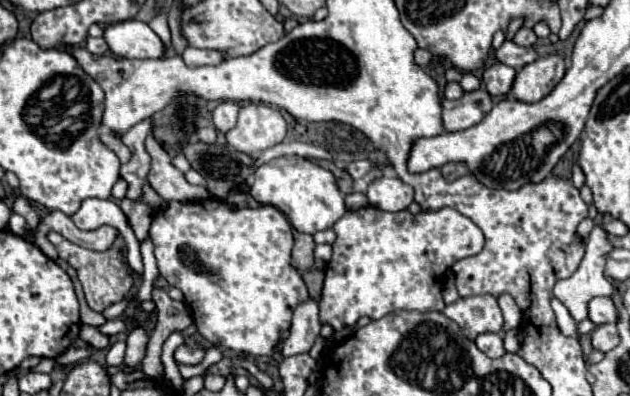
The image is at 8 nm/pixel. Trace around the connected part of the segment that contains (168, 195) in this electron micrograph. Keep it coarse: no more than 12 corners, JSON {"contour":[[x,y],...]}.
{"contour":[[148,135],[150,185],[166,201],[208,199],[190,185],[170,155]]}

